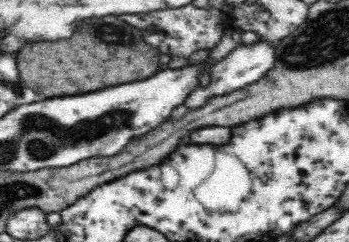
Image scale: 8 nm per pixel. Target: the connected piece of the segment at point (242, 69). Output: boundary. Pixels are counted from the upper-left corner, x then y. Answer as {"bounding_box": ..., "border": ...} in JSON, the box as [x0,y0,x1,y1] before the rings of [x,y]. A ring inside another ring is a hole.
{"bounding_box":[183,39,276,110],"border":[[[260,39],[260,42],[256,45],[240,45],[221,62],[210,67],[210,82],[205,86],[198,84],[198,86],[188,94],[186,102],[183,102],[183,105],[187,110],[196,110],[202,108],[202,106],[204,106],[208,100],[212,100],[212,98],[232,94],[232,92],[236,92],[236,90],[240,90],[240,88],[258,82],[258,80],[267,76],[267,72],[275,65],[276,54],[274,47],[275,43],[267,42],[264,39]]]}

